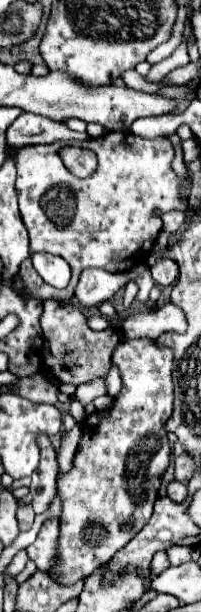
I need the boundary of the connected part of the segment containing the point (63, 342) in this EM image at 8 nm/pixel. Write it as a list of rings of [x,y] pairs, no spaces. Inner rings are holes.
[[[55,301],[43,303],[43,315],[39,321],[45,337],[45,349],[43,349],[45,365],[61,383],[81,385],[91,379],[103,377],[107,373],[111,365],[111,353],[121,341],[117,331],[91,331],[79,307],[63,307],[61,303]]]

